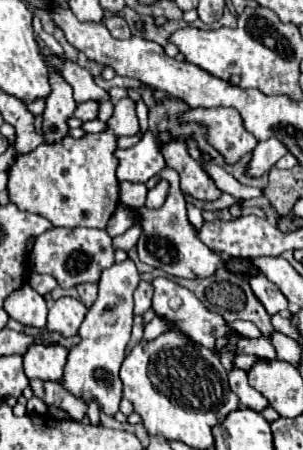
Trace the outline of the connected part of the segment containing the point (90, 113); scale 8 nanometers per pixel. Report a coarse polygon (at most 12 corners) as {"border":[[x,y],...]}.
{"border":[[97,101],[77,105],[75,117],[93,121],[99,113]]}

